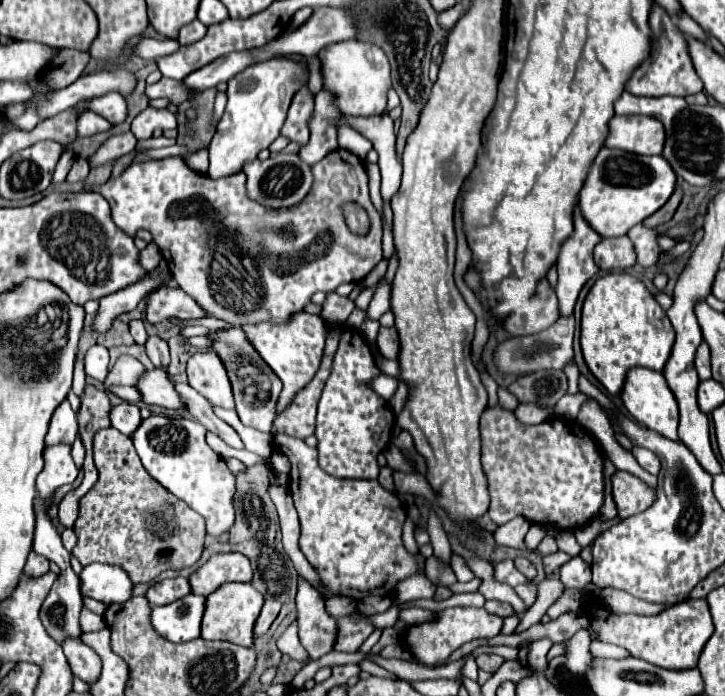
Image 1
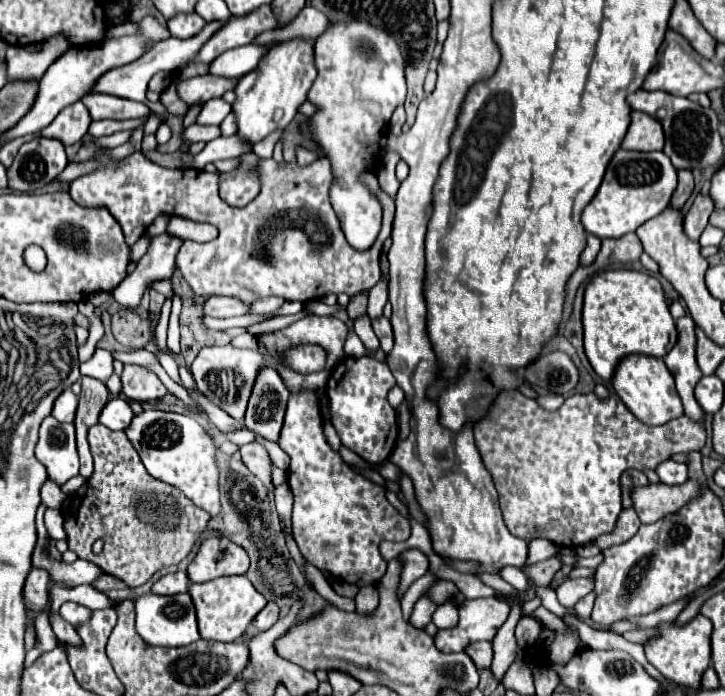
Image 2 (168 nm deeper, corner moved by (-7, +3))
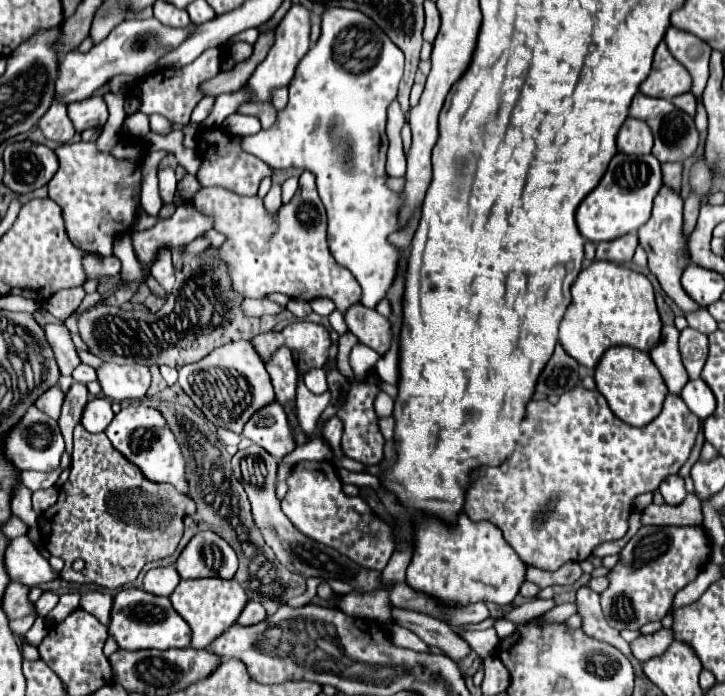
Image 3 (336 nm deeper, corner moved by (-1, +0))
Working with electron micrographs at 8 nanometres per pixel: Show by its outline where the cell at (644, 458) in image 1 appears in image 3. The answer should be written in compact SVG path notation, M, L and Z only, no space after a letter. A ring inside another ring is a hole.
M672 474L670 478L666 478L660 484L660 492L666 500L666 504L680 504L686 496L686 488L684 488L684 478L680 474Z

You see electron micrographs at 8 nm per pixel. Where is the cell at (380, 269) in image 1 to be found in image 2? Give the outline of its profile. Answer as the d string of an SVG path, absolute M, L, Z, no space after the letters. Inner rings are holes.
M366 293L364 295L356 295L350 303L348 303L348 307L346 307L346 313L348 313L348 317L352 319L352 321L356 321L358 317L362 317L362 315L366 315Z

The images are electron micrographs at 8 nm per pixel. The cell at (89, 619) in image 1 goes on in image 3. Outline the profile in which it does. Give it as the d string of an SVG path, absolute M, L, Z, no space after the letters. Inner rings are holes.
M44 592L42 594L42 598L36 602L36 606L38 606L38 612L42 614L42 616L46 616L56 604L58 604L58 600L60 600L60 596L58 594L54 594L54 592Z

